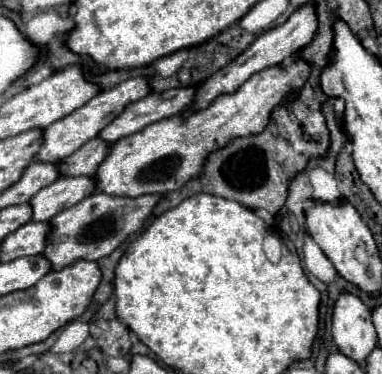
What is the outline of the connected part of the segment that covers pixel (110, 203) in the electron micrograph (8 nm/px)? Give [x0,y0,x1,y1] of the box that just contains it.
[43,191,163,271]

